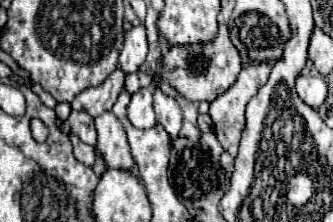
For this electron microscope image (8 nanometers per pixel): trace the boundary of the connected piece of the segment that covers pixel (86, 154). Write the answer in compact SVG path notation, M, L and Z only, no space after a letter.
M70 133L70 141L72 141L72 147L74 147L74 157L76 157L80 163L84 163L84 165L92 167L92 165L94 165L94 159L96 159L94 147L90 147L90 145L82 143L82 141L80 141L80 137L76 137L74 133Z

